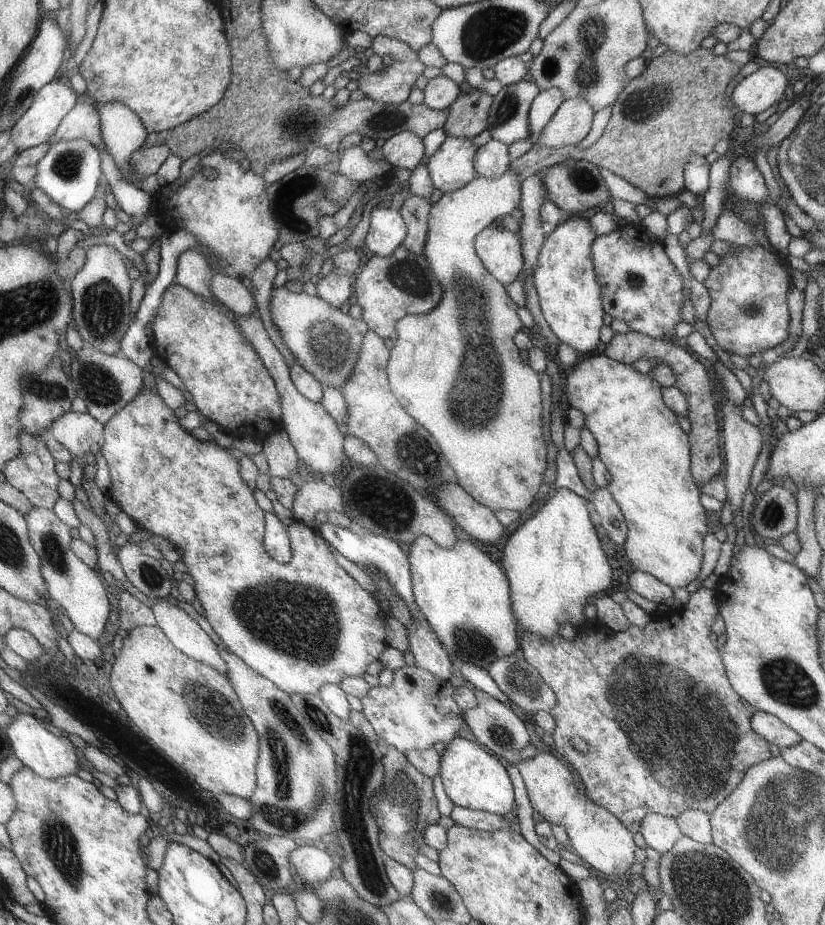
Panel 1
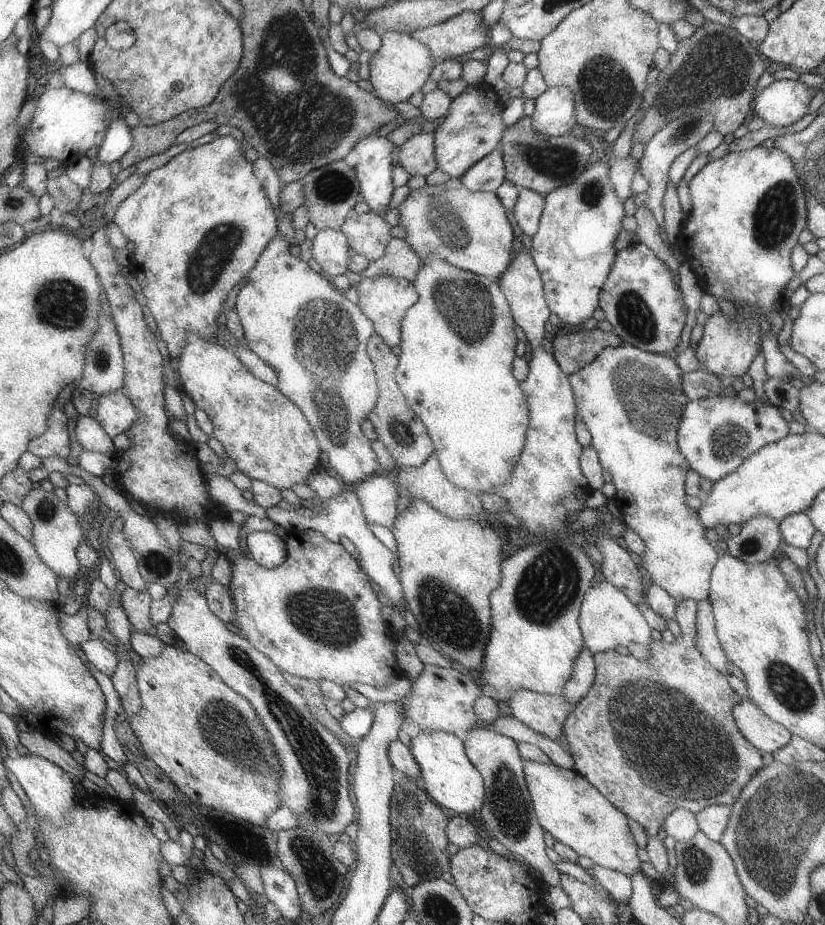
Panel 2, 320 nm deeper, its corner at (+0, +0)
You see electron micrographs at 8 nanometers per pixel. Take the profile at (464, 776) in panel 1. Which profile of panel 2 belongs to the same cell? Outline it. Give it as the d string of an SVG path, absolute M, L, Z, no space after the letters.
M419 731L410 738L409 750L418 764L422 787L441 808L462 816L481 808L485 796L484 780L468 759L464 743L459 738L443 731Z

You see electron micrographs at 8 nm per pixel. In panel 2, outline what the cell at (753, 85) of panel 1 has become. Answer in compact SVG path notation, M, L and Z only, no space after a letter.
M773 79L753 100L753 112L769 126L789 126L808 113L809 100L803 83Z

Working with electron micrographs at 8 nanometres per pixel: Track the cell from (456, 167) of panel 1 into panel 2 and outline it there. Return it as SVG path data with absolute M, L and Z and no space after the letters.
M485 84L471 86L451 99L443 122L434 130L436 168L453 178L460 176L478 160L487 156L500 142L504 125L501 121L503 103L495 91Z

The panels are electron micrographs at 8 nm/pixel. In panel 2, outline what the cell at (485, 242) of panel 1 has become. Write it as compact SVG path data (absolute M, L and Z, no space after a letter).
M421 183L420 187L409 191L409 196L397 207L399 212L399 225L404 229L406 235L405 239L411 250L421 259L429 255L435 255L440 257L441 260L447 261L450 265L453 265L456 269L461 271L469 271L470 273L489 277L490 279L497 280L497 278L503 274L505 268L510 263L510 248L512 247L512 240L514 239L513 230L507 221L507 214L505 214L506 208L501 204L499 197L495 192L491 191L470 191L465 187L447 189L442 185L429 185L429 183Z

